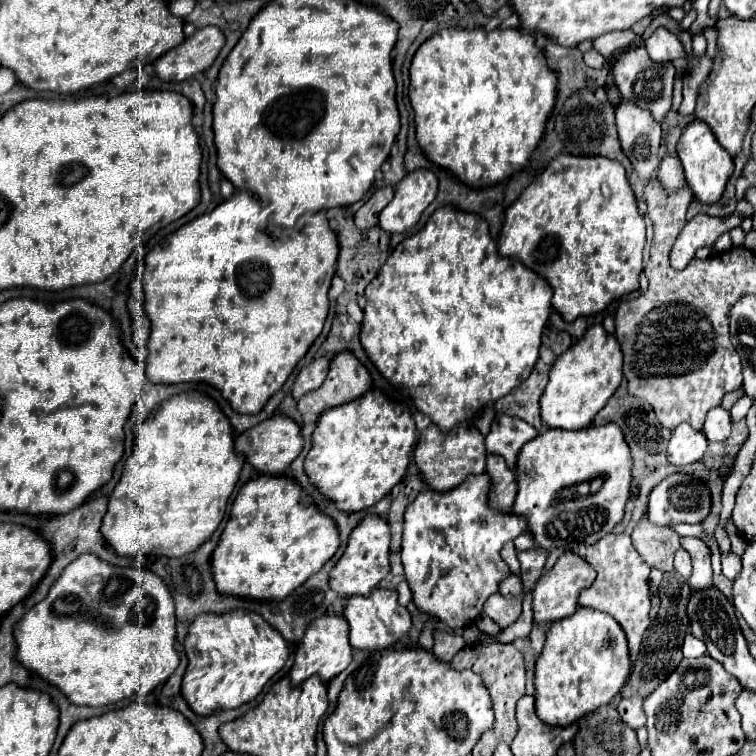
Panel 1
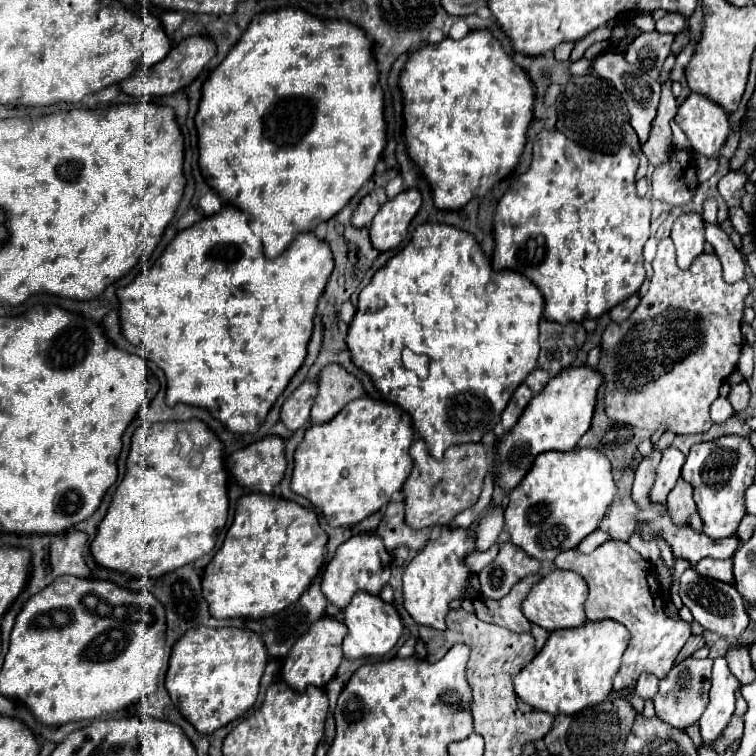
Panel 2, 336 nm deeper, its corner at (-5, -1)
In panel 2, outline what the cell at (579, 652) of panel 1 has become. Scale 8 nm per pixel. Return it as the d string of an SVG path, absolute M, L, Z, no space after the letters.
M603 619L599 623L587 621L583 627L577 629L557 629L549 635L545 647L537 653L537 657L515 677L515 691L517 697L525 703L529 703L537 711L545 711L551 715L569 715L577 713L589 705L597 705L605 701L613 689L613 677L617 675L621 667L623 651L629 643L629 631L611 619Z

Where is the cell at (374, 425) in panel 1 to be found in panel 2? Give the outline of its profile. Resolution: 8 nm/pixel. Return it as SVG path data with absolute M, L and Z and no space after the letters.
M369 395L345 405L331 421L311 425L295 451L291 489L309 499L329 521L331 527L351 527L377 513L399 491L413 469L409 447L413 443L413 421L401 407L375 401Z

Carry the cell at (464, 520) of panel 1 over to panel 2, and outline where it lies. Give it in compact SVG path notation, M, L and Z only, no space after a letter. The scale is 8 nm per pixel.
M441 527L441 535L425 543L425 547L413 557L403 573L403 599L405 609L419 625L429 625L439 631L445 629L445 617L449 613L449 603L453 599L463 599L471 569L467 565L467 555L475 551L477 537L465 527Z

